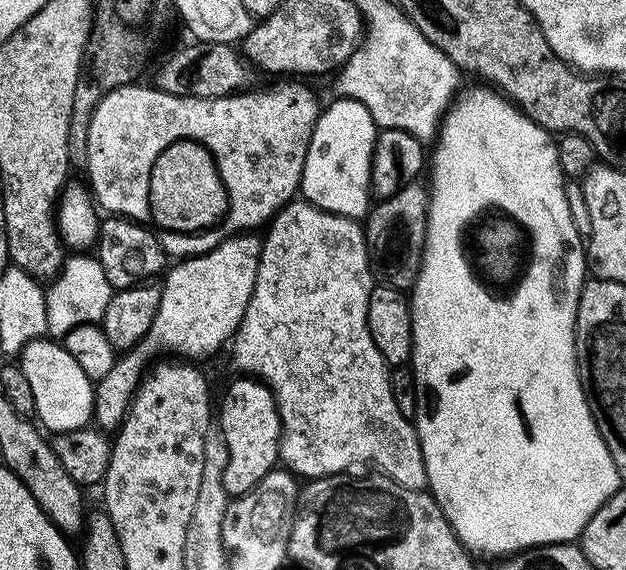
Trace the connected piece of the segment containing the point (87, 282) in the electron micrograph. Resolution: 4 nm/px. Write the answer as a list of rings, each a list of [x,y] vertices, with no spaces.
[[[68,255],[60,273],[46,289],[47,334],[52,339],[61,340],[77,325],[100,323],[113,291],[102,265],[94,255]]]

